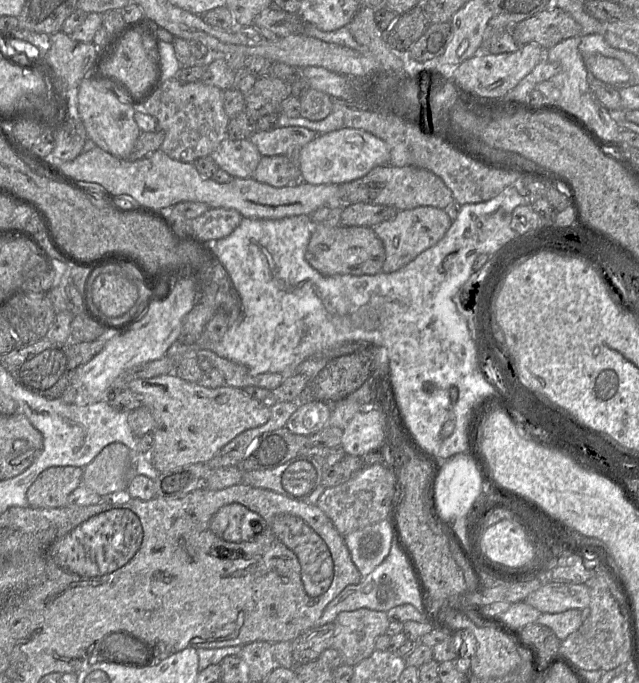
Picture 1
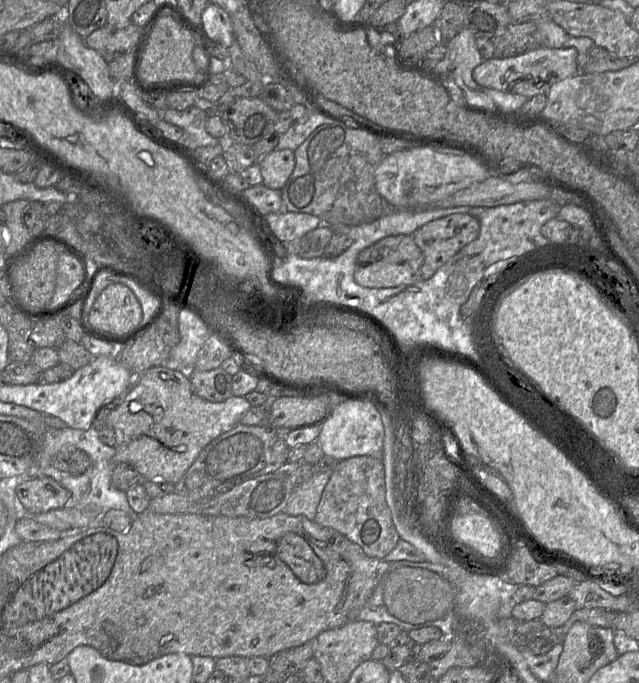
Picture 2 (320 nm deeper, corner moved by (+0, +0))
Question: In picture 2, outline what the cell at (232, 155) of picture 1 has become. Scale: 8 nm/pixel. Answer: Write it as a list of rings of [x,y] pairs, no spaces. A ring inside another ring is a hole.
[[[275,149],[259,160],[262,184],[273,190],[281,190],[295,168],[294,151]]]

